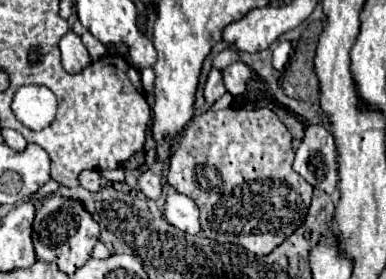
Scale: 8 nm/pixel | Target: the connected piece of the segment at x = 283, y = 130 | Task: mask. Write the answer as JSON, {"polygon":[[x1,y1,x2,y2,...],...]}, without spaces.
{"polygon":[[270,108,208,110,202,116,194,116,180,134,170,160,168,184,196,202,200,208,202,234,206,238,220,244,244,246,256,256,268,256,304,224,312,202,312,186,292,170,292,160,292,134]]}

